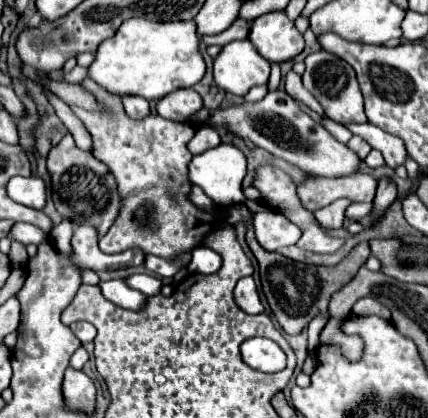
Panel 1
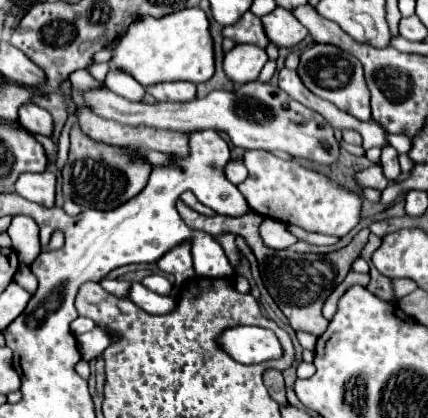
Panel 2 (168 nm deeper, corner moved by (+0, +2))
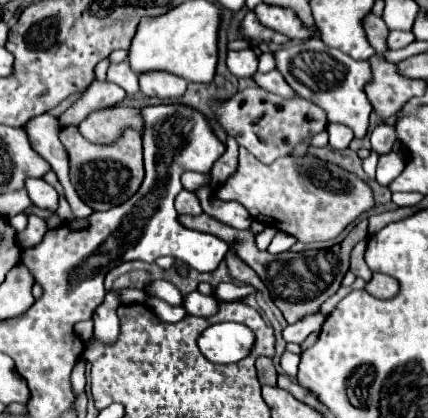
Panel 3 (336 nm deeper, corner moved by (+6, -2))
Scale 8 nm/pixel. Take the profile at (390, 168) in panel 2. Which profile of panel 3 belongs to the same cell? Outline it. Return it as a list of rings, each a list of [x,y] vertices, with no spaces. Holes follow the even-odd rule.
[[[382,122],[372,130],[370,140],[372,140],[372,150],[376,150],[378,154],[386,154],[392,150],[392,144],[396,142],[396,130],[392,124]]]

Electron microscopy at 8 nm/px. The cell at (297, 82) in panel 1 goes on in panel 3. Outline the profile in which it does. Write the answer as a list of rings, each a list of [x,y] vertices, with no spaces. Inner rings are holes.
[[[272,70],[272,72],[268,72],[268,74],[256,72],[252,78],[254,78],[254,82],[256,82],[260,88],[264,88],[264,90],[268,90],[268,92],[274,92],[274,94],[284,96],[284,98],[292,98],[292,96],[294,96],[294,90],[290,90],[290,86],[286,86],[286,80],[280,82],[282,76],[278,74],[278,70]]]

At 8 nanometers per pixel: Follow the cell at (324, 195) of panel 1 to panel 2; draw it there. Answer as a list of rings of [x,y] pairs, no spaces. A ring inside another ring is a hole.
[[[372,164],[370,168],[364,168],[360,172],[354,174],[356,184],[360,184],[362,188],[376,188],[376,190],[384,190],[388,186],[388,180],[382,174],[382,166],[380,164]]]

